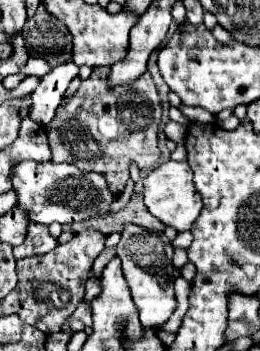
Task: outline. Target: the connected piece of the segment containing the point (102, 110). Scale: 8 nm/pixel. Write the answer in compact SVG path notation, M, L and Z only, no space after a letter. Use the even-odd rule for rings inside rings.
M95 68L87 80L81 80L73 96L61 100L55 118L47 126L51 162L69 162L83 172L99 172L107 178L109 188L121 194L129 180L129 166L135 162L141 170L155 168L159 162L159 124L161 98L149 72L131 86L107 88L111 68Z

